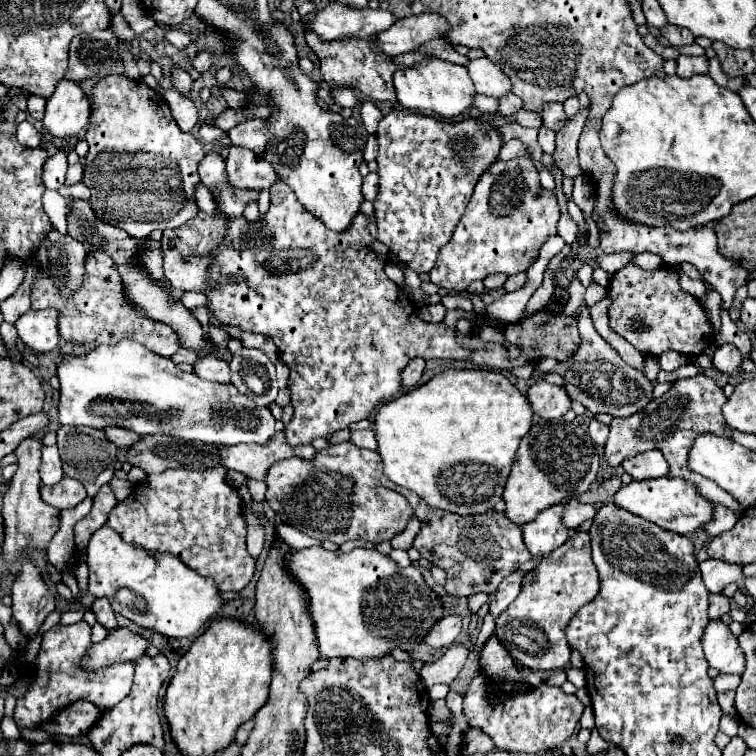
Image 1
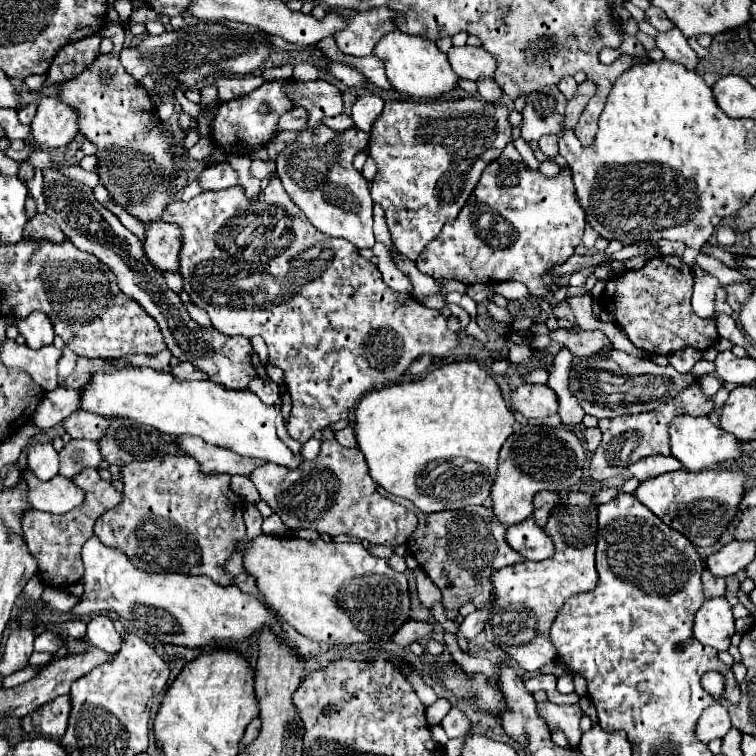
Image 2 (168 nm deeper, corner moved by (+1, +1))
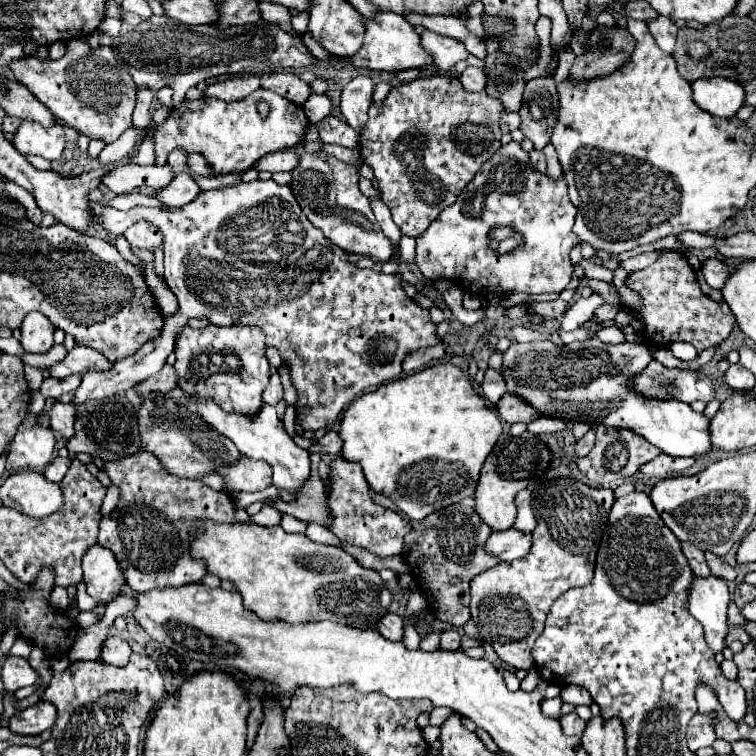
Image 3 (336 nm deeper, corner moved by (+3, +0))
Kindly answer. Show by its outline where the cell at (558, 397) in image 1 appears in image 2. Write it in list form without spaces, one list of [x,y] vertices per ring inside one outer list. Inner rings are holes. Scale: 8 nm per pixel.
[[[521,384],[511,392],[509,402],[525,418],[543,420],[557,412],[557,396],[547,384]]]

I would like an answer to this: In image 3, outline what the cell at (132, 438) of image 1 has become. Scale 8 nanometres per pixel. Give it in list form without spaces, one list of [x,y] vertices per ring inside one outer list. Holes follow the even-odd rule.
[[[55,403],[51,409],[51,429],[61,433],[65,439],[71,439],[75,435],[75,407],[69,407],[65,403]]]

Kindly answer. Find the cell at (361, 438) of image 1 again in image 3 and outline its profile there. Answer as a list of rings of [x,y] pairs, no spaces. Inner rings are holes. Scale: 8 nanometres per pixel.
[[[327,431],[321,439],[319,439],[319,445],[313,445],[309,451],[315,451],[315,453],[329,453],[329,455],[339,455],[341,453],[341,437],[337,431]]]

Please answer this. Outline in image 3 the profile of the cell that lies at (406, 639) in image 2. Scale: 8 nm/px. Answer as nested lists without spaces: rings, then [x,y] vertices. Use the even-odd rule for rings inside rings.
[[[395,613],[385,615],[385,619],[381,619],[379,633],[389,641],[401,641],[403,639],[403,619]]]

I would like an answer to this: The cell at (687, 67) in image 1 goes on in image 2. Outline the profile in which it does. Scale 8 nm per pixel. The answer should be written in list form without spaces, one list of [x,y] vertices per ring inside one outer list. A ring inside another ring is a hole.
[[[673,28],[669,32],[661,32],[661,34],[655,36],[655,42],[657,42],[657,48],[665,54],[665,58],[681,62],[689,70],[695,70],[697,54],[689,46],[689,42],[687,42],[687,38],[683,36],[681,30]]]

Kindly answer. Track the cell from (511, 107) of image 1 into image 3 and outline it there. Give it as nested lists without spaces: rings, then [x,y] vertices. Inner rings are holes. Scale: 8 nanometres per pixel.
[[[467,67],[467,69],[461,73],[461,85],[463,85],[467,91],[485,91],[485,87],[487,87],[487,77],[485,77],[483,69],[479,69],[479,67]]]

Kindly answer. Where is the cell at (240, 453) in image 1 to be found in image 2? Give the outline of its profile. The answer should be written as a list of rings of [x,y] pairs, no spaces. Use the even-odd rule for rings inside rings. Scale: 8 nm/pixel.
[[[179,436],[179,448],[195,458],[203,470],[203,474],[241,474],[241,476],[249,476],[251,470],[255,470],[257,466],[261,466],[261,460],[255,458],[245,458],[235,454],[233,450],[227,448],[219,448],[219,446],[211,446],[207,442],[203,442],[201,438],[195,436]]]

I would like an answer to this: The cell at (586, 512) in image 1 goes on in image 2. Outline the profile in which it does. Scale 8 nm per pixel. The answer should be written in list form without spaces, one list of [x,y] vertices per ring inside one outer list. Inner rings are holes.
[[[539,492],[539,494],[535,494],[535,498],[533,498],[533,502],[535,502],[535,510],[533,510],[533,518],[535,518],[535,522],[537,522],[537,526],[545,526],[547,524],[547,516],[549,516],[549,512],[551,512],[551,508],[555,506],[555,504],[559,504],[559,496],[555,494],[555,492]]]

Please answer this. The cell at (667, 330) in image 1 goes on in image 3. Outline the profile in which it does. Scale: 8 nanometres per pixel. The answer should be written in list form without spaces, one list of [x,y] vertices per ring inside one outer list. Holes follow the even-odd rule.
[[[663,253],[651,267],[631,273],[625,285],[641,297],[637,317],[643,321],[643,329],[639,333],[649,347],[659,349],[669,347],[675,341],[685,341],[693,343],[697,351],[703,351],[711,345],[721,345],[733,331],[735,319],[727,303],[715,303],[701,291],[697,275],[683,253]]]

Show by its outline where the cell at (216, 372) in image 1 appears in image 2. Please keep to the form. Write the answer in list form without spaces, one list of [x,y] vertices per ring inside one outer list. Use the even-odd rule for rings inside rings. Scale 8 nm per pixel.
[[[179,362],[177,366],[173,366],[169,370],[175,378],[179,380],[201,380],[201,378],[207,378],[207,374],[203,374],[201,370],[197,370],[191,362]]]

